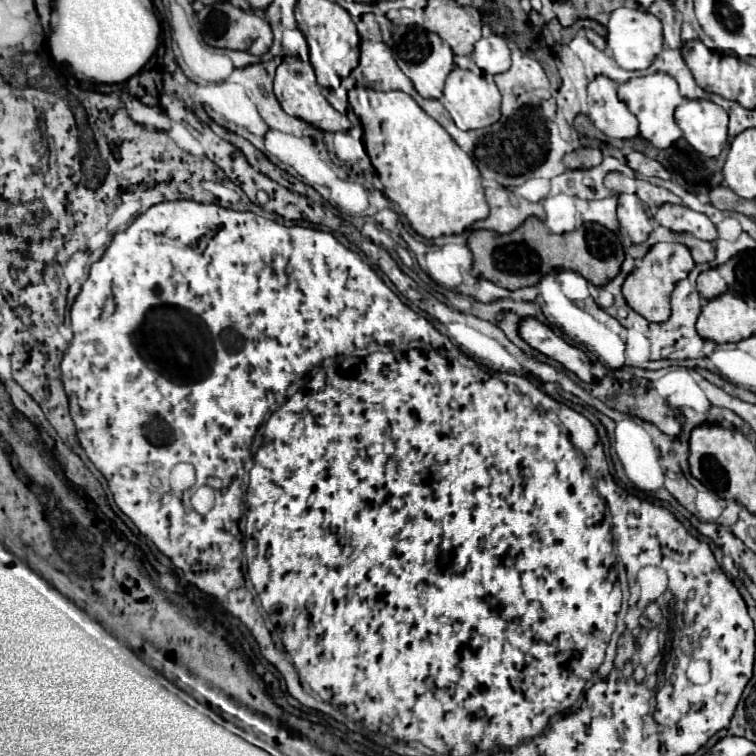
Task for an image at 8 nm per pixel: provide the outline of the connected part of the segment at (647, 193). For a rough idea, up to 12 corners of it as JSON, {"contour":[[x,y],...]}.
{"contour":[[638,180],[636,194],[650,206],[682,204],[670,190]]}

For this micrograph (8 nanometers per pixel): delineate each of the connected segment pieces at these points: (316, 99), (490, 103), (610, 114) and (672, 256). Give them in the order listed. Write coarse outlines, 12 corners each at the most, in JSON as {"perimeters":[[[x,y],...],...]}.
{"perimeters":[[[284,56],[274,94],[286,114],[342,132],[352,126],[328,104],[310,62]],[[454,68],[440,102],[460,130],[500,120],[491,76]],[[606,76],[588,84],[588,118],[610,138],[638,136],[638,120]],[[654,244],[622,294],[650,322],[694,268],[684,244]]]}

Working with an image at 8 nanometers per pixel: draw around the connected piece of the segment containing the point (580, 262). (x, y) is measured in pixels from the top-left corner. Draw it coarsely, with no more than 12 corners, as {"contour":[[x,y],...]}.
{"contour":[[536,216],[510,234],[472,230],[472,276],[508,290],[558,268],[594,286],[620,272],[622,244],[596,258],[582,228]]}

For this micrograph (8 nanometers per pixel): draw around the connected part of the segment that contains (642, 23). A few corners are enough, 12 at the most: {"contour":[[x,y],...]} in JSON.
{"contour":[[618,8],[606,28],[624,70],[646,70],[662,50],[662,22]]}

